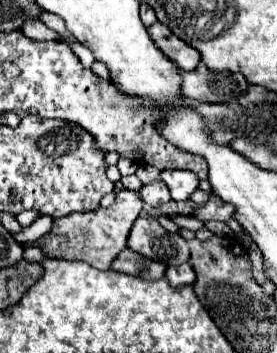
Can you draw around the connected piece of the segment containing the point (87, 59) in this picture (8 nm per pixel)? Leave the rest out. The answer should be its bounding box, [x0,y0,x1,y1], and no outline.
[70,42,94,68]

